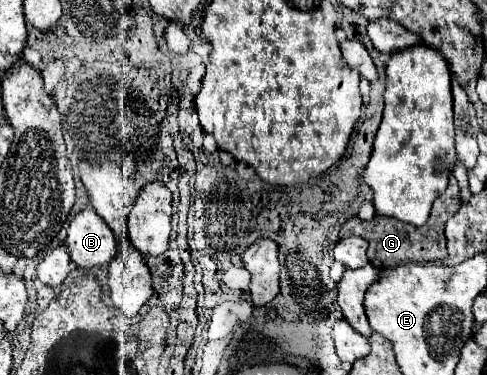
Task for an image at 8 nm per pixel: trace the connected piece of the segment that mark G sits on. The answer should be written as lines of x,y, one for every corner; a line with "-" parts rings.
450,173
450,183
448,189
434,201
432,213
430,213
430,225
424,227
414,227
410,223
402,223
394,217
382,217
382,215
374,215
370,221
362,221
360,217
350,217
344,227
340,229
340,239
350,237
350,235
358,235
362,239
368,241
368,259
374,267
378,269
394,269
398,265
404,263
428,263
428,261
442,261
448,253
446,253
446,239
442,235
442,227
444,227
444,219
454,215
456,209
460,207
460,197
458,197
458,183
456,177

